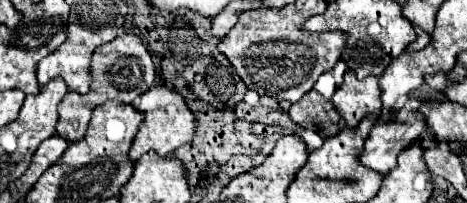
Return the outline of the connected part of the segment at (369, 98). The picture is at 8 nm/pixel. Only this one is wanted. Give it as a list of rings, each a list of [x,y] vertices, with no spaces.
[[[345,72],[343,84],[331,96],[333,106],[349,128],[357,128],[363,116],[381,114],[381,90],[375,76],[359,80],[353,72]]]

